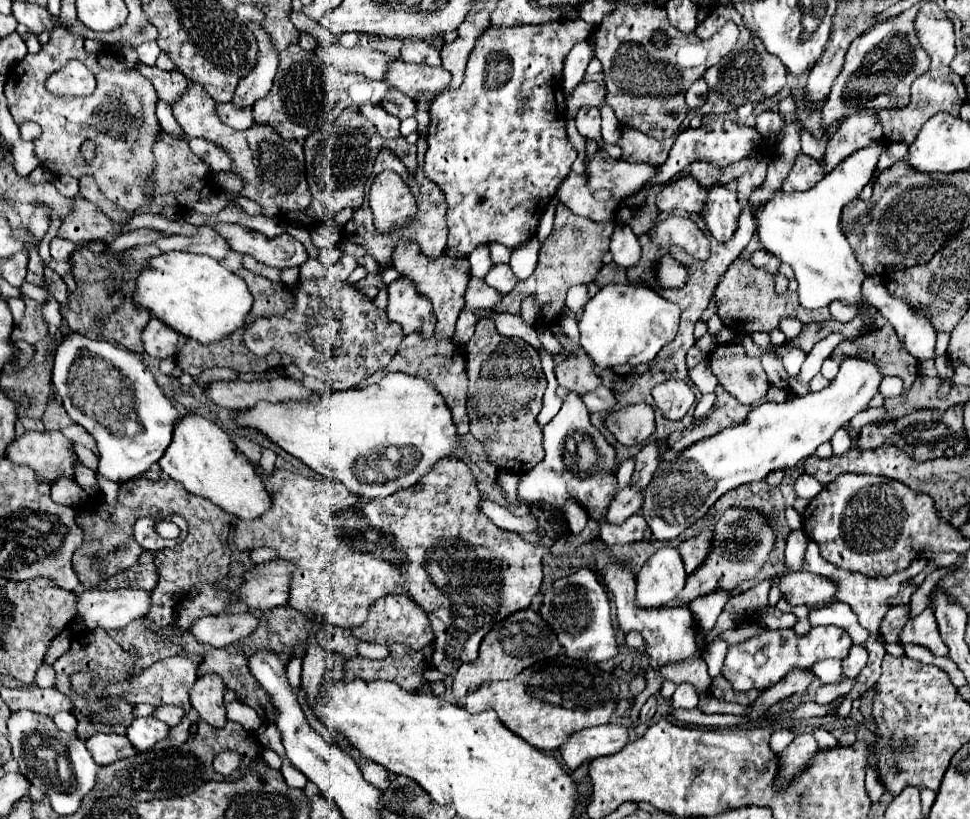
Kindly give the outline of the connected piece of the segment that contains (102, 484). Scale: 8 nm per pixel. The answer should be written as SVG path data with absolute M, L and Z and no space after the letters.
M96 473L96 479L98 479L98 487L100 487L100 491L104 493L104 497L106 497L106 501L108 503L114 503L114 499L116 499L116 493L118 493L118 483L110 483L106 477L102 477L100 473Z

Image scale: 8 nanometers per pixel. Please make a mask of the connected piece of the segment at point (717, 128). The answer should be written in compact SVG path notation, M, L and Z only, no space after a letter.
M714 121L710 125L702 125L698 129L686 129L684 133L680 133L676 137L676 143L674 147L670 149L670 155L666 159L664 165L658 167L658 173L652 177L650 183L646 183L644 187L650 187L650 185L664 185L668 183L676 173L680 173L684 167L688 167L690 163L694 161L708 161L712 165L718 165L718 167L726 167L726 165L732 165L736 161L740 161L742 157L748 157L756 147L764 149L766 153L774 151L770 145L766 145L760 137L760 133L756 129L750 129L750 127L740 127L738 123L734 121Z

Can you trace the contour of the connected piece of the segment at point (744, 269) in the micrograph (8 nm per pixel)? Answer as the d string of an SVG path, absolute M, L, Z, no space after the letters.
M738 257L730 269L726 271L726 275L722 277L722 281L718 283L718 289L714 293L716 299L716 307L718 307L718 315L728 323L740 323L740 327L744 329L736 329L742 333L756 333L756 331L772 331L778 329L778 321L782 317L796 317L802 323L824 323L826 319L830 319L828 307L818 309L818 311L808 311L802 309L798 305L798 295L794 291L786 291L782 295L778 295L774 291L774 279L772 273L768 273L766 269L758 269L752 265L750 259L742 259Z

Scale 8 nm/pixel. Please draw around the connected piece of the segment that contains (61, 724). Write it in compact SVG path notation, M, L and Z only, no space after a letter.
M58 713L54 717L54 723L58 725L58 729L64 729L64 733L76 735L76 717L72 713Z

